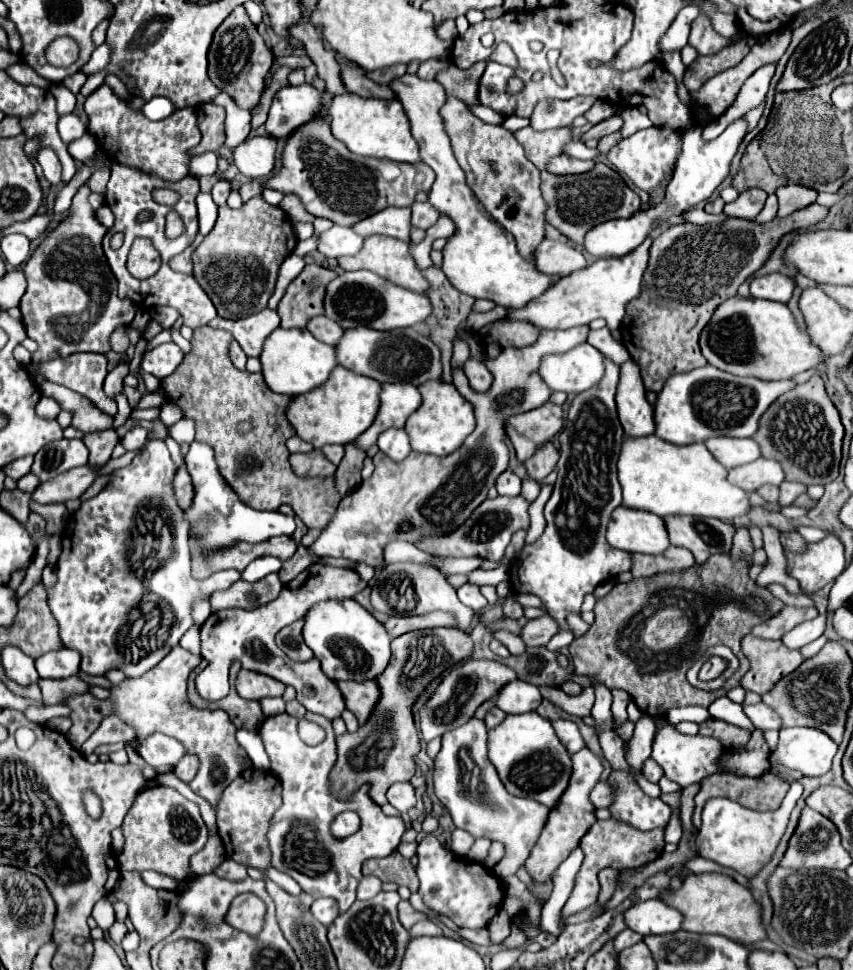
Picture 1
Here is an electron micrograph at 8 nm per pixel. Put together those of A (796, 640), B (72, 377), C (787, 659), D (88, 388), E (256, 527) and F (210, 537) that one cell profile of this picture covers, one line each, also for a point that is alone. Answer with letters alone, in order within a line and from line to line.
A
B D
C
E F

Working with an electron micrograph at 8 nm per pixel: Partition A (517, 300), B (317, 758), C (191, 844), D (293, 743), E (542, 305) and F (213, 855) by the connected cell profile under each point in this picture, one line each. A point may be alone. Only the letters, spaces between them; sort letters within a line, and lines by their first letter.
A
B D
C
E
F

